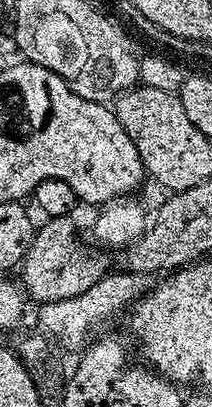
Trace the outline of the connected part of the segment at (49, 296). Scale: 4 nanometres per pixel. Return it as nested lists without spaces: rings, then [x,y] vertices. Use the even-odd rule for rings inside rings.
[[[72,217],[42,221],[33,235],[33,243],[19,267],[20,285],[24,293],[37,304],[70,299],[91,288],[110,269],[109,258],[100,249],[88,250],[77,235]],[[33,297],[33,298],[32,298]]]

